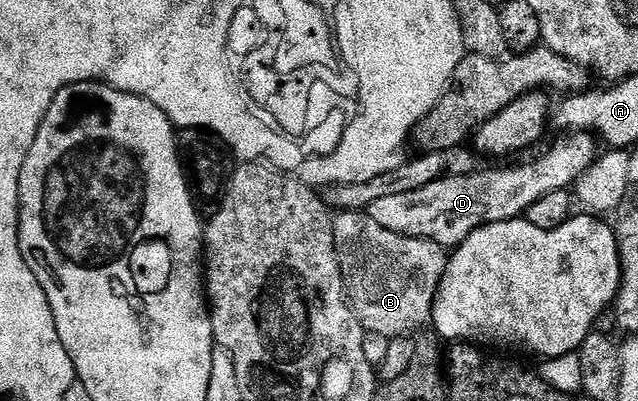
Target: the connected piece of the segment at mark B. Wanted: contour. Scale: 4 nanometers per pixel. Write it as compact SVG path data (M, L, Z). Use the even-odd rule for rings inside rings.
M357 211L338 212L334 216L331 232L335 238L335 256L343 282L343 296L347 298L351 312L363 326L364 332L395 341L398 340L398 335L407 335L415 330L418 332L423 329L418 327L428 326L435 293L439 289L449 258L444 247L428 239L389 233L389 229L381 229L381 225Z

